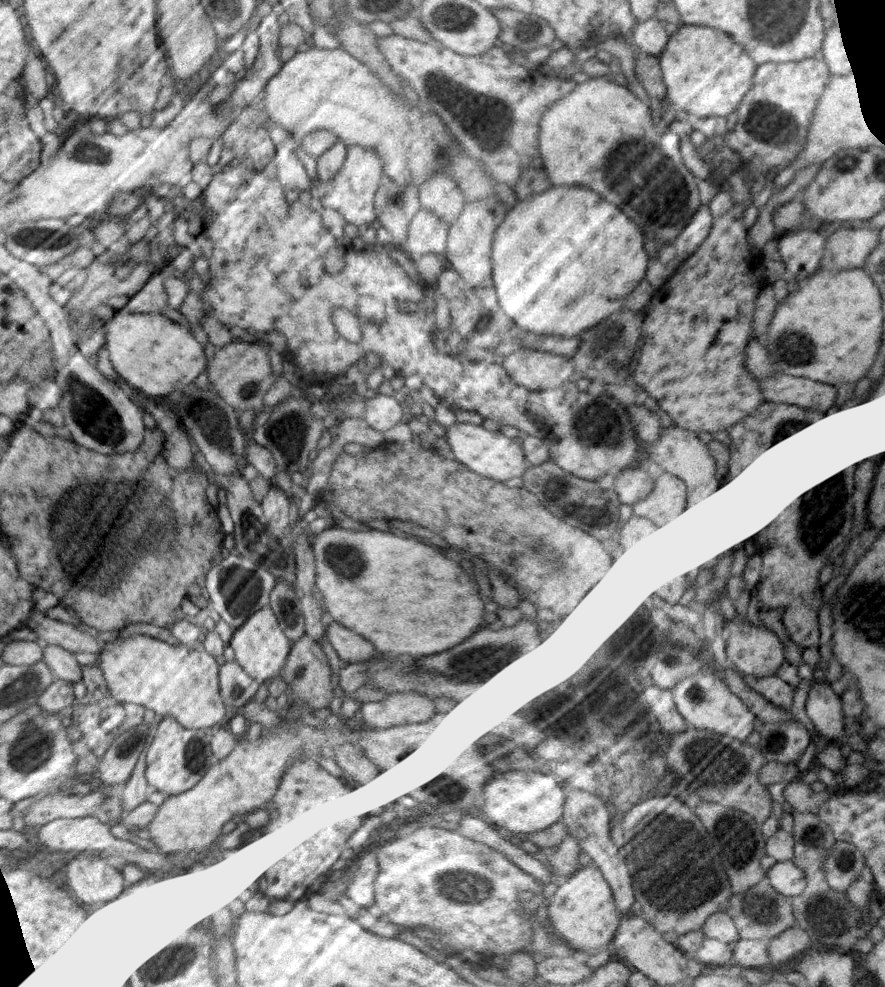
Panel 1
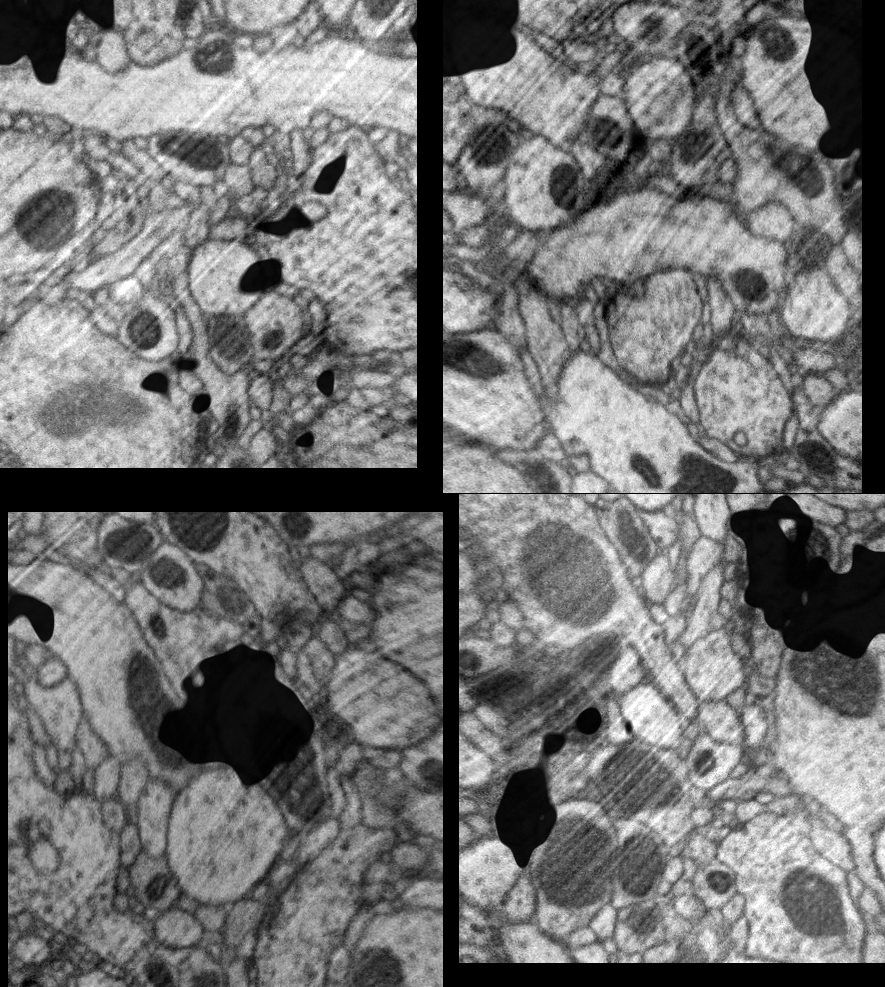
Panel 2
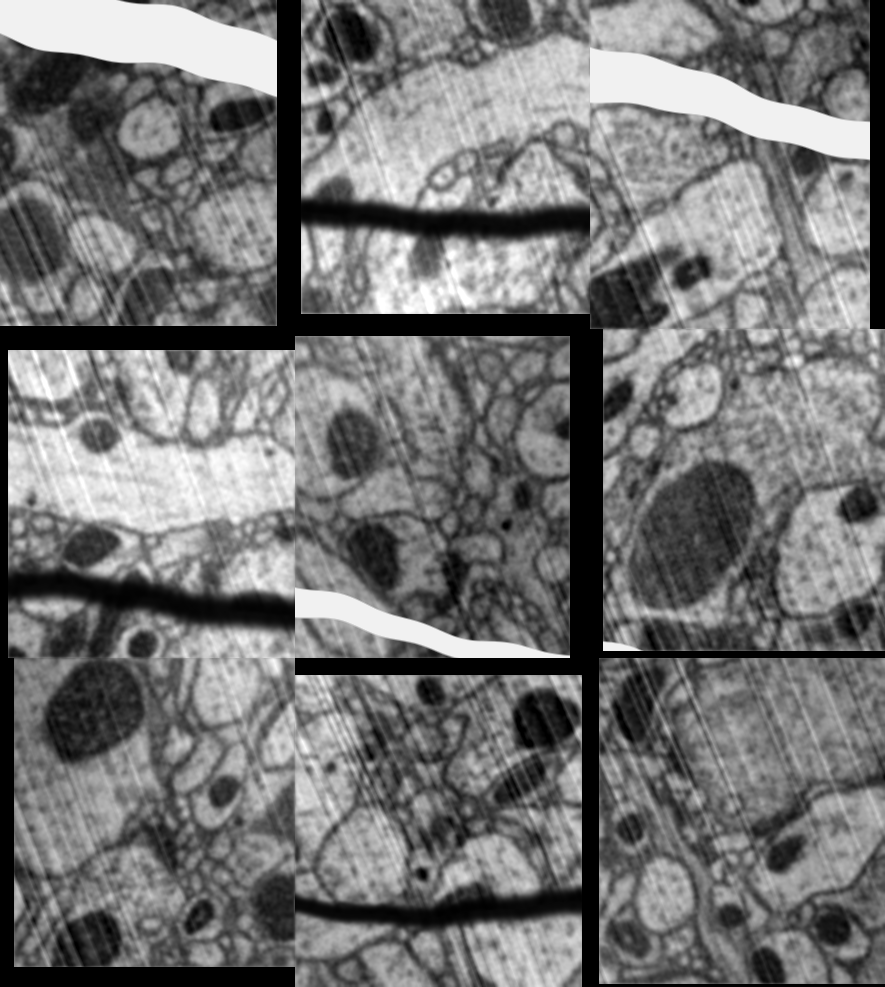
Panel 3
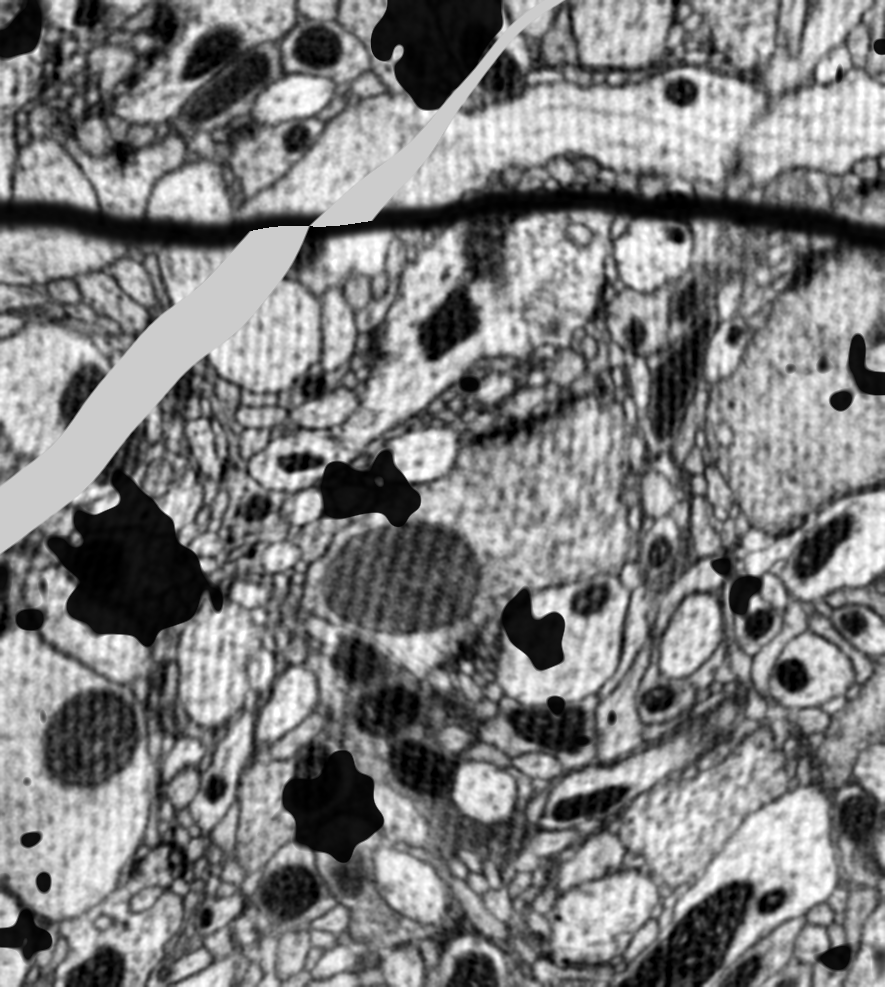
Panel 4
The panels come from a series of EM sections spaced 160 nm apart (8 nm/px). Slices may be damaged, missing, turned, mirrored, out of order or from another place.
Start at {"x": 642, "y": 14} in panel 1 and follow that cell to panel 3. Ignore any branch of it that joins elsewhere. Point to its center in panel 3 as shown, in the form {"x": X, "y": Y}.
{"x": 424, "y": 740}

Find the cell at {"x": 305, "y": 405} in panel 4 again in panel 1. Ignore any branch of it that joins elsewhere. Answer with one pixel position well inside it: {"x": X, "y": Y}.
{"x": 528, "y": 369}

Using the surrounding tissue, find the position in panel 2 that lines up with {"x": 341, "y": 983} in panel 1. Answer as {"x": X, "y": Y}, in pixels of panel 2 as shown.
{"x": 662, "y": 473}

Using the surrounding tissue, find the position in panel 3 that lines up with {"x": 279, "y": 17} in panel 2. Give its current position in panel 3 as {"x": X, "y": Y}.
{"x": 21, "y": 394}

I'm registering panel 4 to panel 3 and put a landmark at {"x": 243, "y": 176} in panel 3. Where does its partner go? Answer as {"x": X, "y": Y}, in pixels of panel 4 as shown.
{"x": 581, "y": 868}

